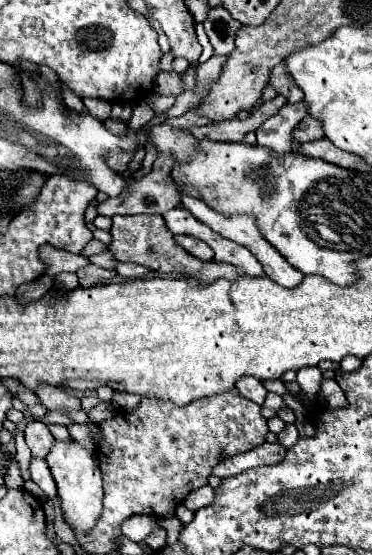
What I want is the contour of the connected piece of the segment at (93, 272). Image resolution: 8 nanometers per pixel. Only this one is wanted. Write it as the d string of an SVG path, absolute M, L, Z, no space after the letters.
M88 264L86 268L80 268L76 274L78 274L78 280L80 280L80 286L84 286L84 288L104 284L104 282L108 282L108 280L112 280L116 276L114 270L100 268L96 264Z

